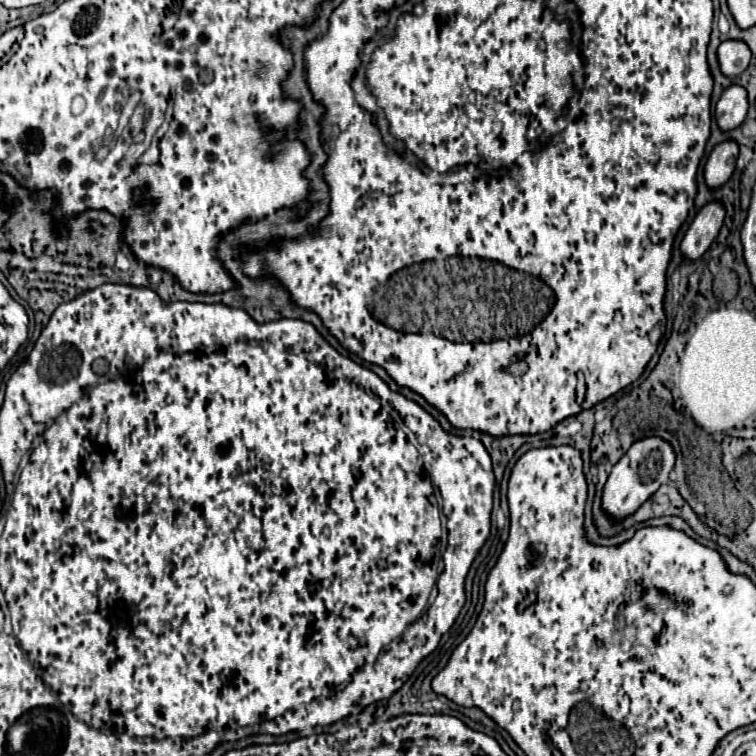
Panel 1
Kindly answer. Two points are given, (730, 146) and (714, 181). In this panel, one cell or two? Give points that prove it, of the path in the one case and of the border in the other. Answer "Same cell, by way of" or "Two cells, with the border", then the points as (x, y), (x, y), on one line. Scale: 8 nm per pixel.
Same cell, by way of (720, 164)

